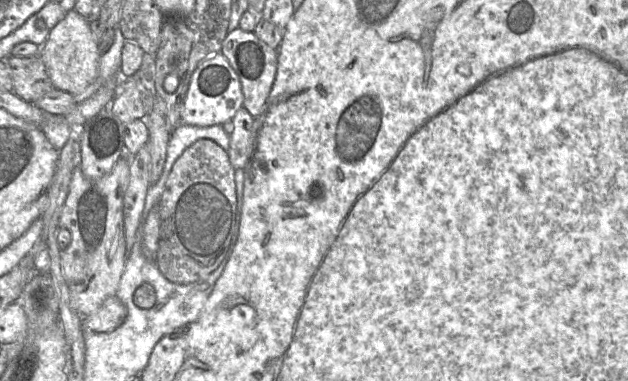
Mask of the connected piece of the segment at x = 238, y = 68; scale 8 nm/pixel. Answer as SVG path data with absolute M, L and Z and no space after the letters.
M240 27L228 32L221 52L237 73L243 92L243 107L255 118L258 117L273 89L278 70L278 50L261 41L254 32Z

